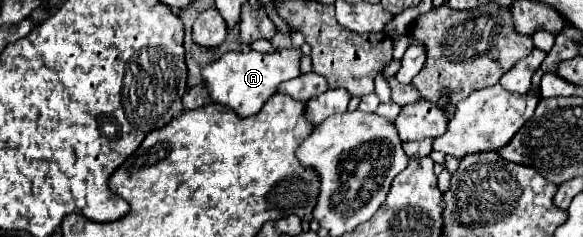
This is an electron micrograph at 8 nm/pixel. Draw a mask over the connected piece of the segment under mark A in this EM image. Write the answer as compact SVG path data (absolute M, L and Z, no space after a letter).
M288 48L276 50L274 54L260 54L256 50L228 52L202 68L202 82L212 102L232 108L240 118L248 118L256 114L272 94L276 94L278 84L300 76L298 66L300 66L298 52Z

